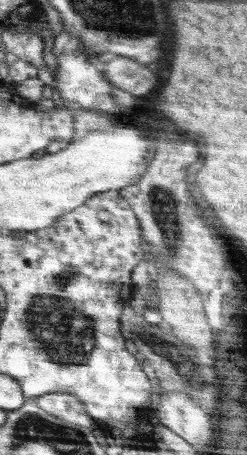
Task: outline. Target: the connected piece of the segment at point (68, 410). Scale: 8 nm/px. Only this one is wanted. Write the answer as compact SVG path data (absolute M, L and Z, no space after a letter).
M54 392L54 394L42 394L35 400L42 410L54 414L56 418L80 426L86 426L86 428L91 428L92 424L94 424L92 418L88 416L88 412L84 410L84 404L76 396L72 396L72 394Z

